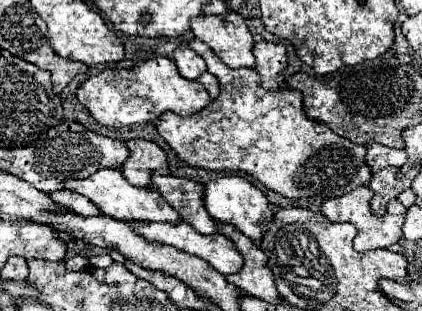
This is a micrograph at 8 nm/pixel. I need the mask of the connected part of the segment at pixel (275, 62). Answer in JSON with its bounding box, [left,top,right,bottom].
[253,41,287,91]

